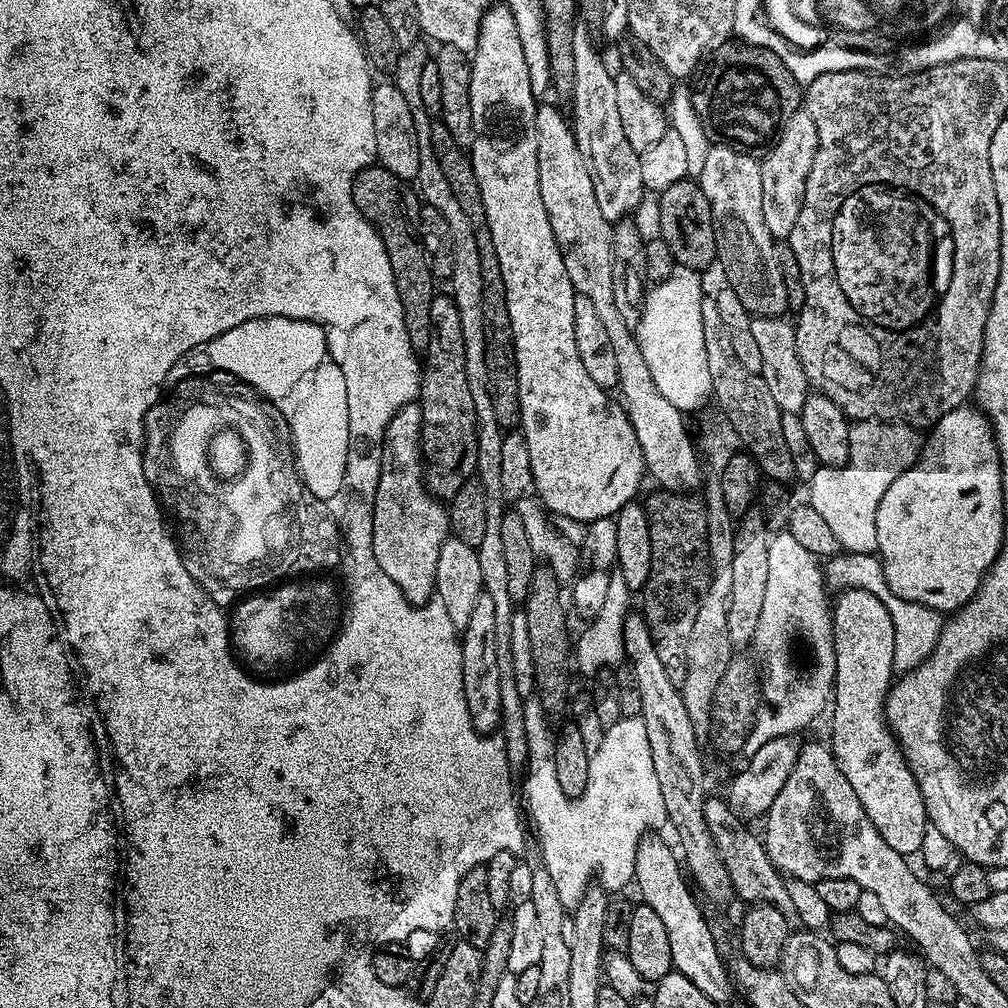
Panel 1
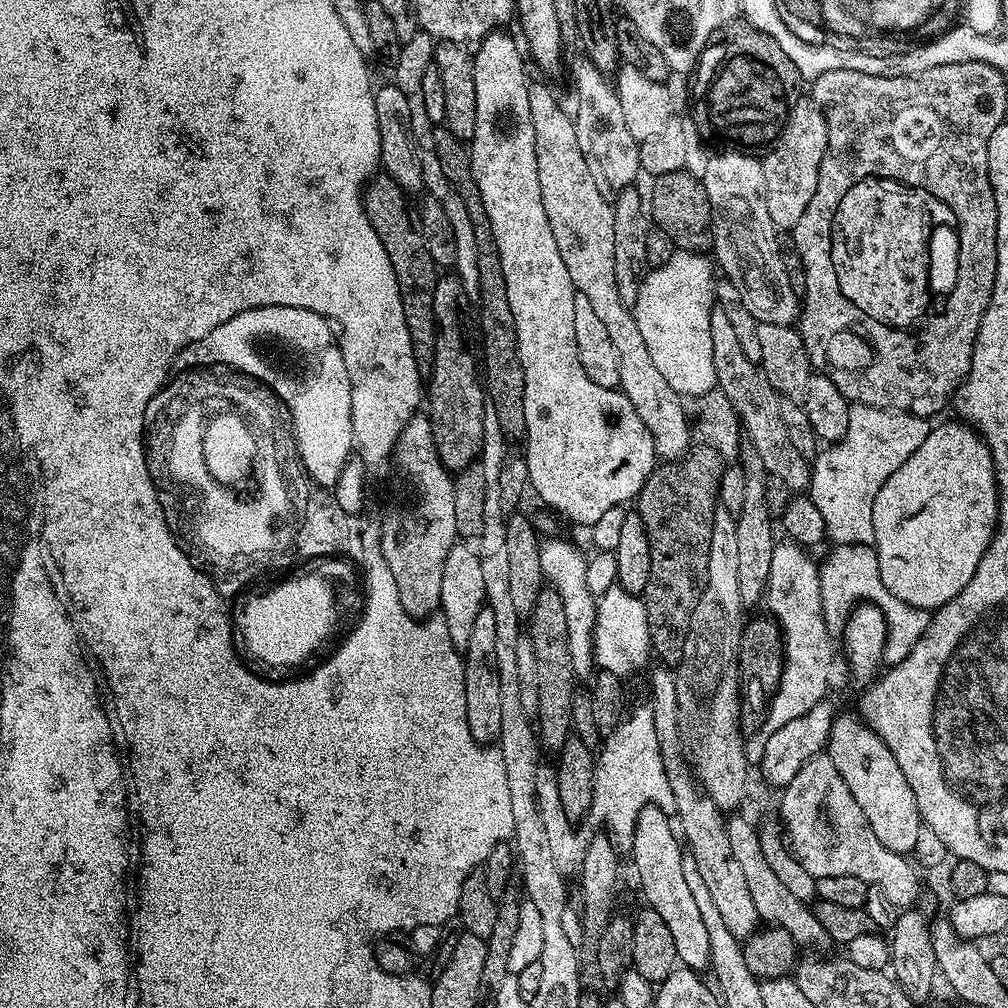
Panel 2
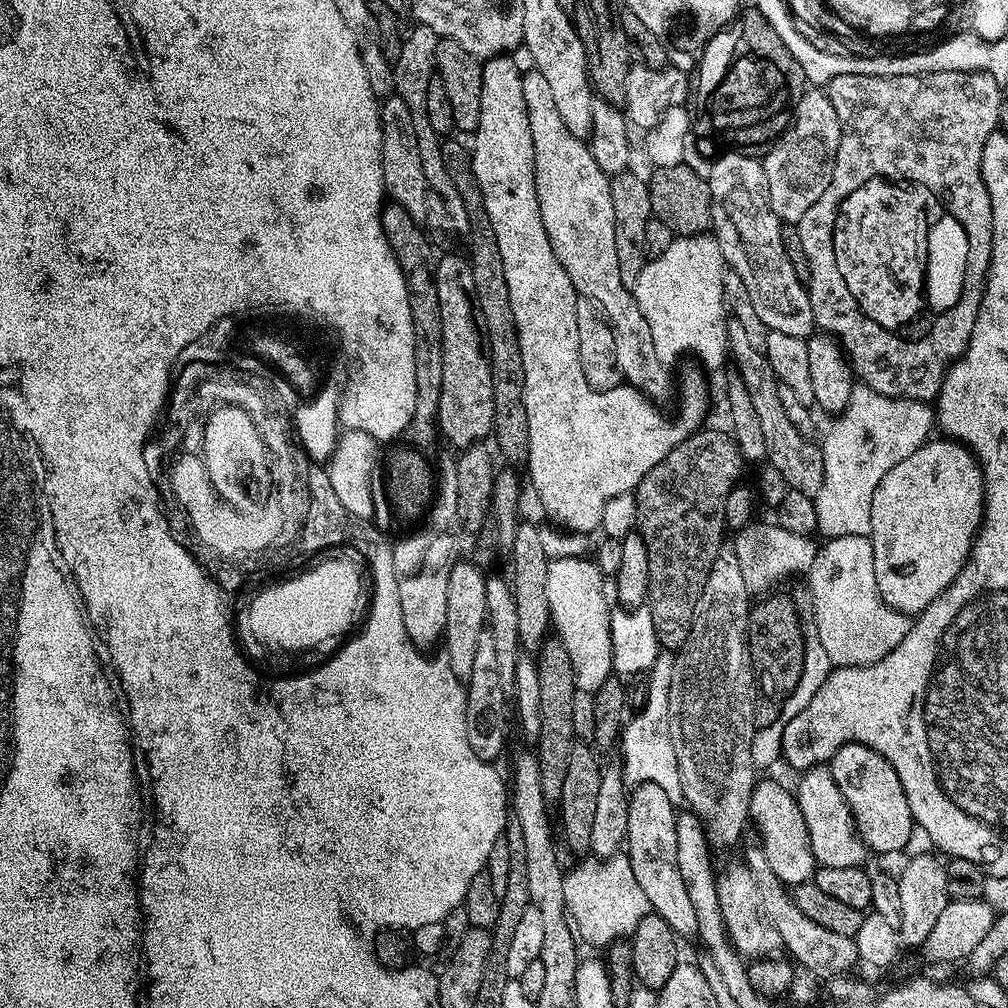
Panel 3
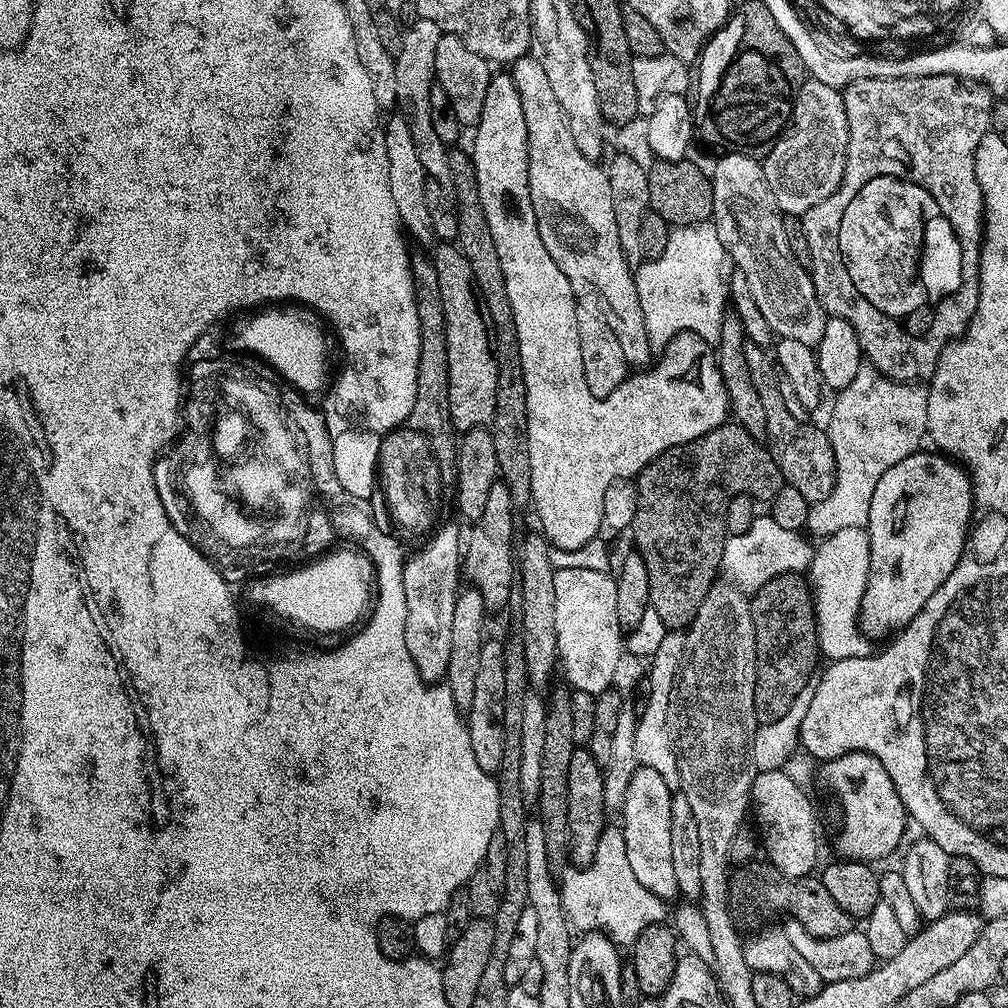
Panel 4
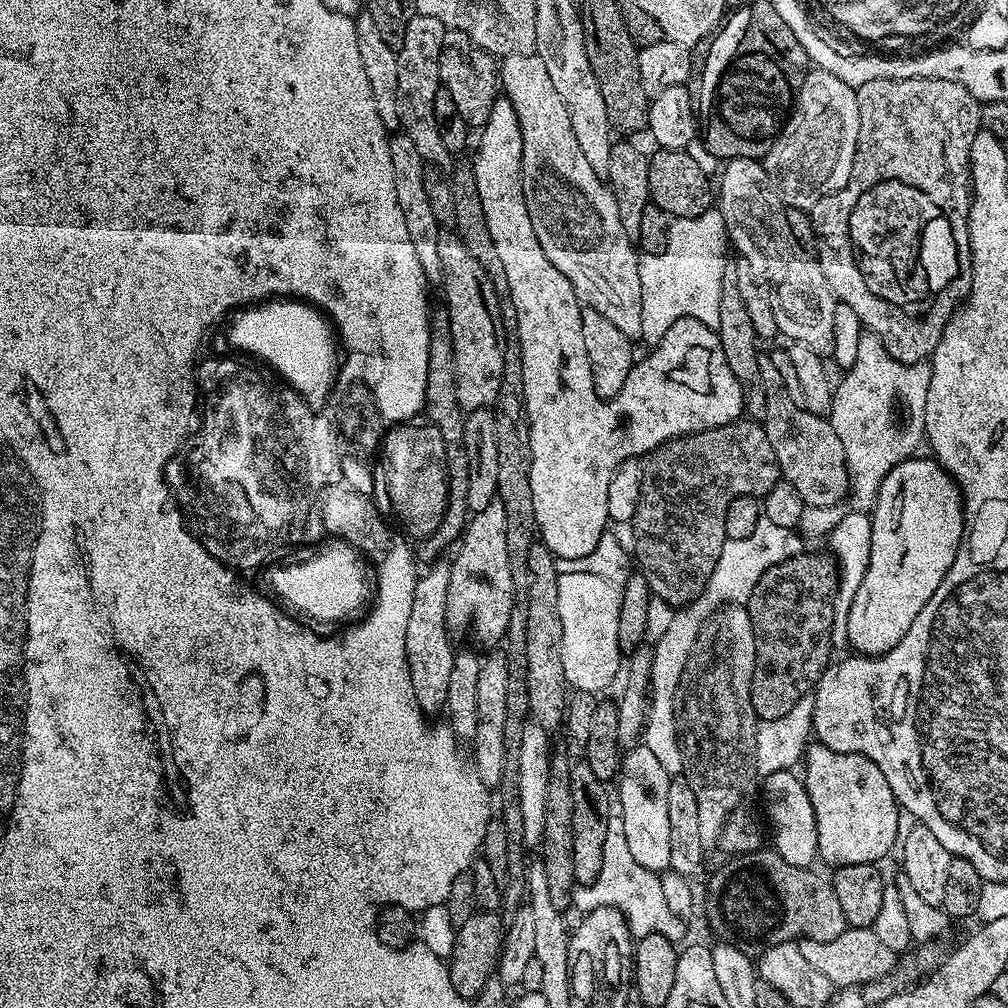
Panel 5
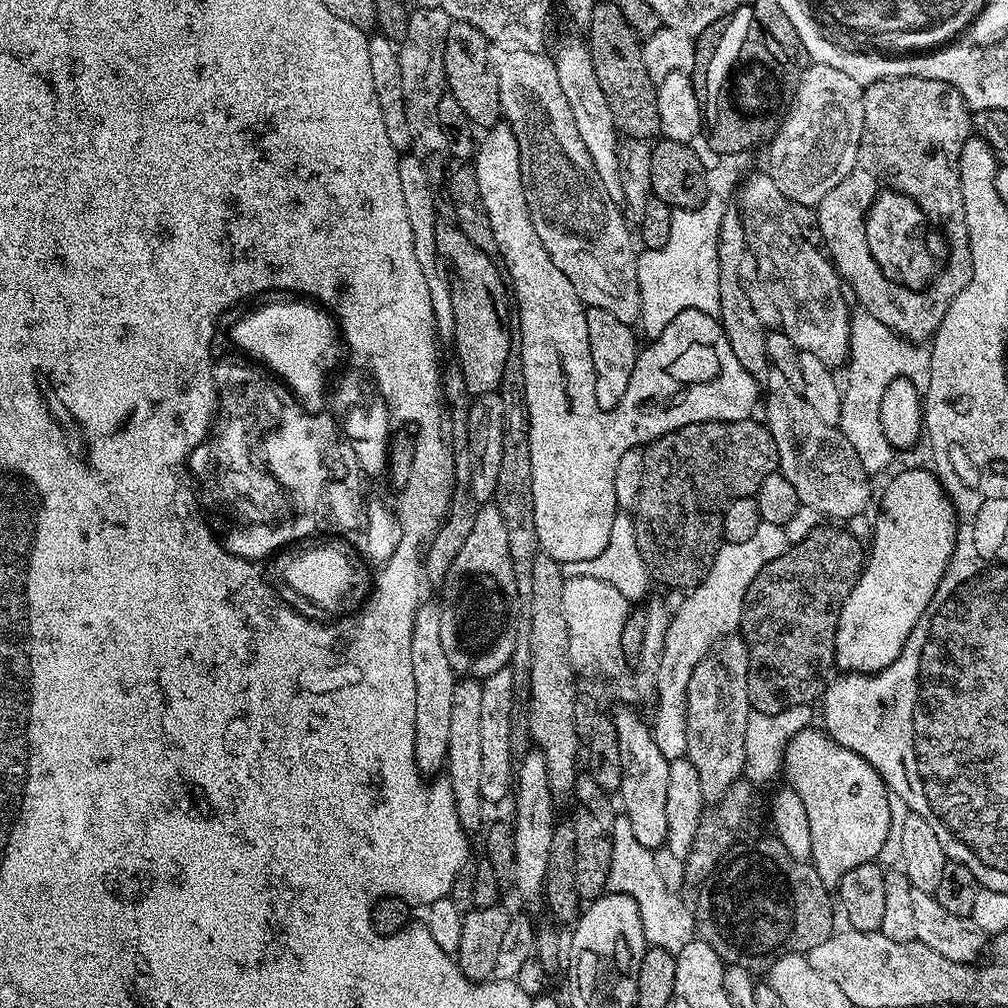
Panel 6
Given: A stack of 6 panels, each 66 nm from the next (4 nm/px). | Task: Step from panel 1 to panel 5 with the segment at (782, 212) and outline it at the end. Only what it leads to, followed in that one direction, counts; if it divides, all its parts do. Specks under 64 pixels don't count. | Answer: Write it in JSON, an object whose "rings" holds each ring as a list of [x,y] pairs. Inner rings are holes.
{"rings":[[[813,67],[804,75],[796,102],[783,128],[762,158],[772,187],[790,208],[810,210],[822,198],[842,190],[850,182],[858,146],[858,98],[856,89],[846,86],[826,70]]]}

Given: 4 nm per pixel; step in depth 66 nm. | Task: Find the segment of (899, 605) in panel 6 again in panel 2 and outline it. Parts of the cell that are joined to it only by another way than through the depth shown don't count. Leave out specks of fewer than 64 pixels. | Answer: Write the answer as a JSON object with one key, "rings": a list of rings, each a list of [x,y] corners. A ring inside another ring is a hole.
{"rings":[[[963,422],[955,423],[940,424],[937,428],[935,425],[926,442],[882,482],[882,490],[874,498],[874,547],[882,584],[891,595],[914,608],[935,610],[953,600],[966,582],[974,578],[974,570],[978,570],[978,562],[982,562],[982,554],[986,554],[996,532],[1000,502],[988,443],[975,428]]]}

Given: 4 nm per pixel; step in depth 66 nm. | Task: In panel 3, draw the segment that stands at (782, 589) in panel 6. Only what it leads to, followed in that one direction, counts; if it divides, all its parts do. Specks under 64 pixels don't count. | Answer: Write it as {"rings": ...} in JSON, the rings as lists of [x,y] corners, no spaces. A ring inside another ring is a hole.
{"rings":[[[765,595],[761,604],[753,603],[748,613],[748,653],[752,659],[752,671],[759,695],[768,699],[761,699],[754,708],[757,725],[761,728],[778,720],[777,708],[784,704],[798,684],[804,660],[806,628],[800,625],[800,616],[786,597],[772,595]]]}

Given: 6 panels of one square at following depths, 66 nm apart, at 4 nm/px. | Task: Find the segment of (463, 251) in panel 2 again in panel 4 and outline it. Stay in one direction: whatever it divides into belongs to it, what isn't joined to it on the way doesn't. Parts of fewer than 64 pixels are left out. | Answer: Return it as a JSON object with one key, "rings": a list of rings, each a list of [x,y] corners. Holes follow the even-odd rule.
{"rings":[[[419,18],[413,21],[409,28],[407,25],[403,29],[402,50],[395,56],[394,79],[398,89],[398,112],[406,118],[406,122],[410,122],[410,131],[414,137],[414,146],[418,146],[418,158],[424,167],[424,175],[430,180],[437,180],[444,188],[451,189],[450,148],[442,142],[442,138],[438,138],[430,122],[430,90],[436,84],[434,58],[438,51],[438,38],[442,33],[434,22]]]}

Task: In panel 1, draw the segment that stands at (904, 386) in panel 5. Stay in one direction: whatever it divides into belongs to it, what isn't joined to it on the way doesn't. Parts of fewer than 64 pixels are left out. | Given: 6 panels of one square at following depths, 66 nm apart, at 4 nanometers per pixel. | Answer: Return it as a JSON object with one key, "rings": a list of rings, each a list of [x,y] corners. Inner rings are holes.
{"rings":[[[857,420],[849,430],[848,461],[839,467],[820,466],[814,474],[810,503],[830,525],[845,553],[878,553],[878,504],[890,484],[920,458],[922,436],[911,424],[886,420]]]}

